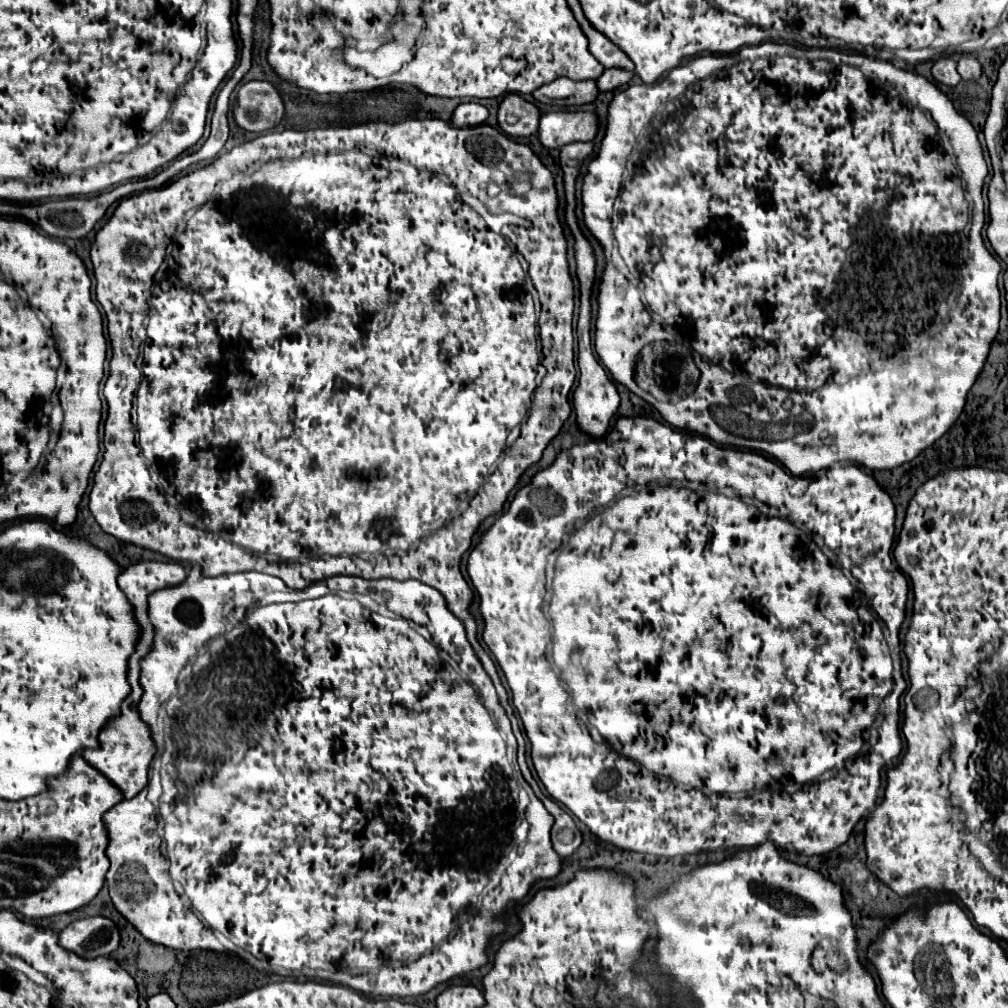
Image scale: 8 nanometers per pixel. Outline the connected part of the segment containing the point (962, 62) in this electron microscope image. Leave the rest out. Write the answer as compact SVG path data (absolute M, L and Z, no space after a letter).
M962 56L958 60L958 74L962 80L976 80L982 74L982 66L974 56Z

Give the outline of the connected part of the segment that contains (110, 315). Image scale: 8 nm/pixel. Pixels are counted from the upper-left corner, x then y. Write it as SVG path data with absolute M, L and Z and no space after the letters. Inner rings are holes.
M426 118L426 120L406 120L406 122L398 122L398 124L366 122L366 124L356 124L356 126L348 126L348 128L314 128L314 130L268 132L264 136L258 136L258 138L250 140L250 142L242 142L242 144L234 146L228 154L220 154L208 166L198 168L198 170L194 170L194 172L190 172L186 176L180 176L178 180L166 184L164 188L146 190L146 192L140 192L140 194L134 194L134 196L122 200L118 204L118 208L114 210L114 214L108 218L108 222L96 232L96 240L92 244L90 256L92 256L92 264L94 264L96 298L98 298L98 302L102 304L102 308L106 312L108 336L110 336L110 342L112 342L110 376L108 376L108 380L104 384L104 398L108 402L108 418L106 418L106 434L104 434L104 448L106 448L106 452L104 452L104 462L100 464L98 472L94 474L94 486L92 486L92 492L90 492L90 512L94 514L94 518L100 524L100 528L104 532L116 536L122 542L130 542L130 544L136 544L136 546L160 552L160 554L164 554L164 556L168 556L172 560L178 560L178 562L200 564L204 576L220 576L220 574L228 574L228 572L250 572L250 570L254 570L254 572L264 572L264 574L272 574L272 576L282 578L286 582L286 586L292 588L292 590L304 590L304 588L308 588L316 580L324 580L328 576L338 576L338 574L350 574L350 576L360 576L360 578L392 578L392 580L416 578L416 580L420 580L420 582L436 588L446 598L450 612L464 624L466 634L468 634L468 642L472 644L476 656L480 658L484 670L488 672L488 676L492 678L492 682L494 682L494 686L498 690L500 704L506 708L506 714L508 714L508 718L512 722L514 736L518 740L518 764L520 764L522 776L532 786L534 794L540 798L540 802L546 806L546 810L554 816L554 826L552 826L552 846L554 846L554 850L560 856L572 854L580 846L582 834L580 834L578 826L574 824L574 820L570 818L570 814L566 814L558 806L556 800L548 798L542 792L542 788L538 786L538 782L534 780L532 772L526 766L526 758L524 758L524 746L526 746L524 744L524 736L520 732L520 726L518 726L518 720L516 720L516 714L514 714L514 707L510 703L509 695L504 690L501 679L498 678L497 666L494 666L494 662L490 660L490 656L486 654L486 650L480 646L480 642L476 638L476 622L468 614L468 606L472 602L472 590L468 588L466 580L460 574L460 558L470 548L472 534L478 530L480 522L486 516L502 510L502 506L504 506L510 490L516 486L516 482L522 476L522 472L530 464L534 464L534 462L540 460L544 448L560 432L560 428L564 426L564 422L568 420L568 416L572 412L570 402L568 402L568 394L570 394L572 384L574 384L576 378L574 363L575 337L574 330L572 330L574 280L572 280L572 274L570 274L570 268L568 268L568 242L566 242L566 234L564 234L564 228L562 228L562 222L560 222L560 214L558 214L558 194L556 194L556 182L554 182L552 172L540 162L540 158L526 144L518 144L518 142L510 140L506 134L500 134L496 128L492 128L488 124L480 124L480 126L474 126L474 128L456 128L456 126L452 126L452 124L448 124L448 122L440 120L440 118ZM516 176L520 176L520 178L526 176L526 180L532 182L532 188L530 188L528 194L516 194L513 191L510 184L516 184L516 180L518 180ZM491 183L496 183L501 189L496 197L488 195L487 187ZM128 240L140 240L140 244L152 248L152 252L148 254L148 260L144 260L144 264L136 264L136 260L130 260L130 262L124 260L124 244L128 244ZM516 248L520 248L520 254L524 256L528 264L525 268L526 276L528 277L525 277L525 279L531 279L535 289L534 294L526 290L527 282L525 282L525 279L522 280L522 266L520 266L518 250ZM298 260L310 260L310 262L314 262L318 266L298 266ZM538 364L546 368L546 375L537 387L536 374L538 374ZM134 392L136 392L138 420L140 420L138 422L138 446L134 442L132 420L130 420L130 408L132 408Z

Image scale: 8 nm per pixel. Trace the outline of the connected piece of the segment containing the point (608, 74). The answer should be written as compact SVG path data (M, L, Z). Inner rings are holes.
M608 68L608 70L604 70L604 74L596 80L596 84L598 84L598 88L600 88L602 92L606 92L606 90L614 90L614 88L626 84L632 76L634 76L634 72L630 72L630 70L624 70L624 68Z

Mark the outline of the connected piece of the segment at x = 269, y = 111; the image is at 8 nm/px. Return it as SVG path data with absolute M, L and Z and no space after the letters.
M266 80L246 82L238 90L234 118L240 128L250 132L266 132L284 118L284 102L274 84Z

